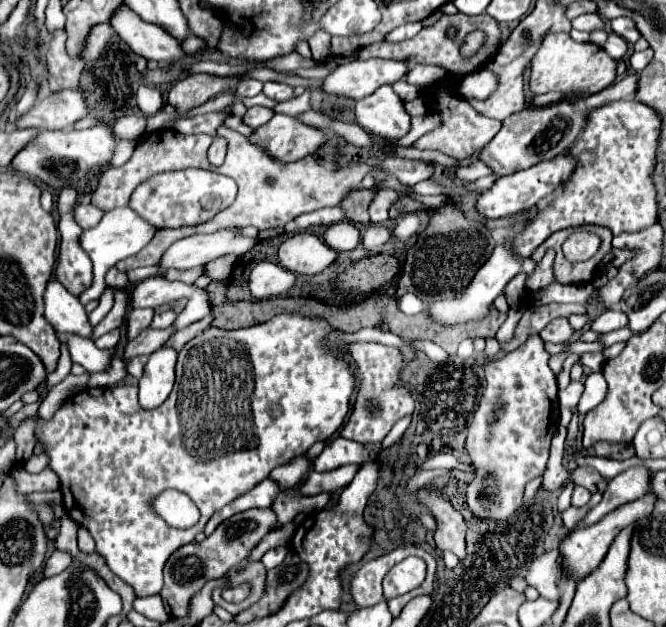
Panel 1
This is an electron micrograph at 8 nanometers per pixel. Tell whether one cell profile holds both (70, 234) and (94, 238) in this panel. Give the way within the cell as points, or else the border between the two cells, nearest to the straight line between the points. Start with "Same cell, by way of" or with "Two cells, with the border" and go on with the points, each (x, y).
Two cells, with the border (79, 297), (84, 290), (91, 287), (93, 280), (93, 262), (90, 260), (88, 253), (80, 246), (80, 236), (83, 230)

